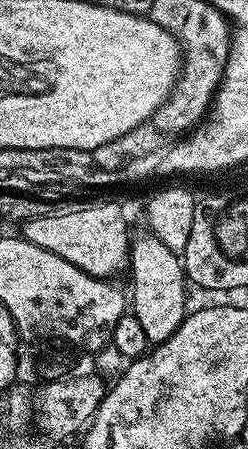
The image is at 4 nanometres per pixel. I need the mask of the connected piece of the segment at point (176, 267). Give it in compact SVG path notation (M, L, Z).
M144 233L132 240L129 249L127 275L133 278L133 295L131 291L131 314L139 321L143 333L147 333L150 344L156 345L167 341L179 329L185 320L185 287L187 276L182 256L167 249L151 233Z

